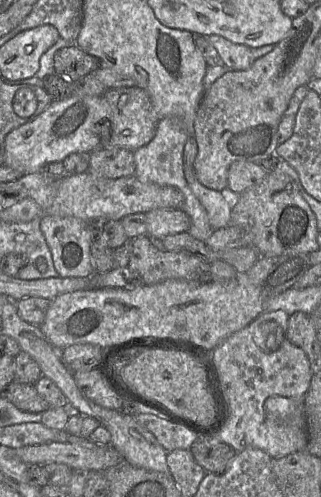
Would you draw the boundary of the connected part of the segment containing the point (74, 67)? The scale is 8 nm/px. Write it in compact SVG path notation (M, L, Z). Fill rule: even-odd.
M76 45L61 48L54 55L54 74L66 76L73 82L95 71L99 66L97 57Z

